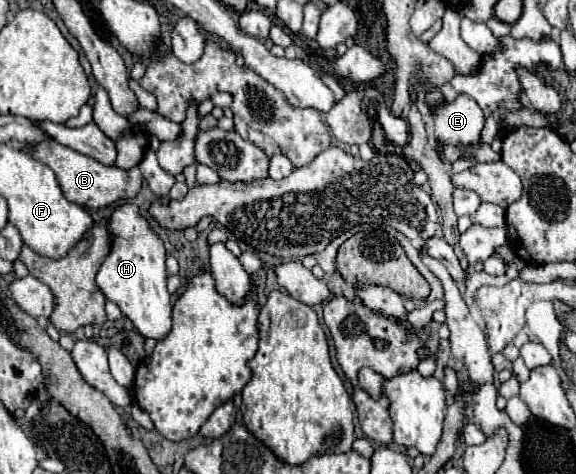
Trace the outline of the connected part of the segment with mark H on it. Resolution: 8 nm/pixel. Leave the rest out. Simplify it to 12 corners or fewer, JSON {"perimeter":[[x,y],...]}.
{"perimeter":[[135,205],[109,219],[105,297],[145,339],[171,331],[165,247]]}

